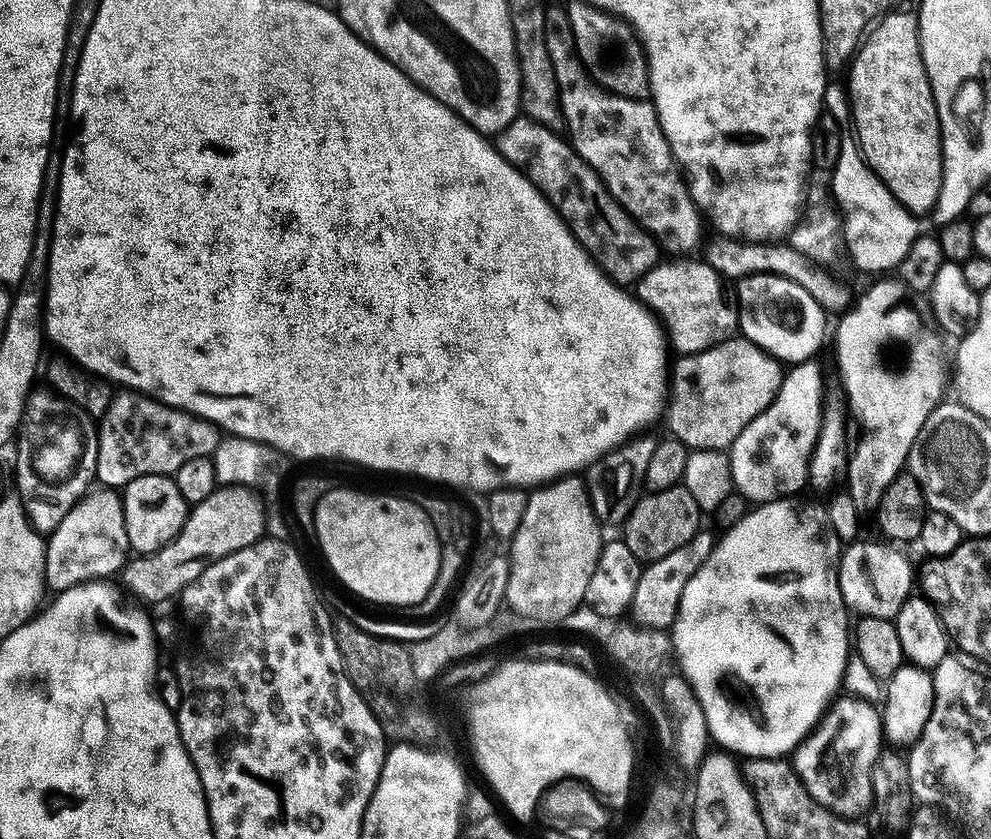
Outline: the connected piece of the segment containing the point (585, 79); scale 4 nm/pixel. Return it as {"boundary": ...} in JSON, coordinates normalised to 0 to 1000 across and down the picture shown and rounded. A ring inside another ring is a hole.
{"boundary":[[[554,8],[551,13],[551,64],[559,79],[559,93],[565,104],[565,136],[568,147],[573,148],[572,161],[575,170],[589,192],[596,198],[605,215],[614,223],[614,229],[635,253],[653,277],[662,282],[663,291],[674,303],[694,303],[706,284],[708,257],[698,238],[691,211],[682,194],[672,160],[662,138],[662,128],[654,119],[628,117],[613,110],[606,100],[594,91],[585,67],[581,63],[579,36],[575,36],[572,8]]]}

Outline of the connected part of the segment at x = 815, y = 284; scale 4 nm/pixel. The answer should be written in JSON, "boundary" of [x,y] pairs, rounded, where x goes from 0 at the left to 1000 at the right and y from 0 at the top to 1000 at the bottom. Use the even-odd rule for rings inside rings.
{"boundary":[[[719,280],[719,286],[711,293],[708,300],[708,309],[716,316],[718,321],[727,329],[734,331],[736,335],[747,336],[752,330],[759,328],[769,328],[775,325],[777,328],[785,328],[797,336],[803,336],[805,341],[809,341],[822,360],[825,360],[831,371],[836,374],[848,374],[853,371],[861,361],[862,353],[856,349],[856,343],[848,334],[843,334],[834,321],[830,313],[818,310],[813,303],[809,303],[805,298],[801,298],[798,290],[795,288],[776,288],[774,291],[761,291],[758,286],[742,286],[739,281]]]}

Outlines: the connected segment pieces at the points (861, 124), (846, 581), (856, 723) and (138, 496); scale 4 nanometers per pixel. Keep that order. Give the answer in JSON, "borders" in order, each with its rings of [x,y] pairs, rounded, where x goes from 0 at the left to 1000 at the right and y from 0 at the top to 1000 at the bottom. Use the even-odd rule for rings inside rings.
{"borders":[[[[897,13],[871,44],[868,56],[858,73],[860,83],[856,95],[854,94],[854,108],[860,126],[859,147],[864,148],[862,161],[868,174],[868,185],[880,200],[880,206],[896,223],[898,231],[902,231],[905,244],[921,255],[936,255],[945,243],[953,216],[949,142],[928,63],[928,30],[925,20],[921,15],[919,19],[916,14],[904,13]]],[[[865,642],[848,659],[846,698],[857,731],[865,735],[894,737],[903,740],[906,727],[922,706],[922,672],[908,658],[902,658],[880,644]]],[[[852,827],[837,838],[827,862],[805,888],[797,909],[821,956],[843,973],[868,975],[882,957],[881,925],[890,900],[888,887],[890,853],[885,840]]],[[[174,567],[135,570],[135,574],[125,578],[123,590],[129,652],[137,660],[159,658],[166,653],[184,632],[192,609],[192,602],[184,594]]]]}

